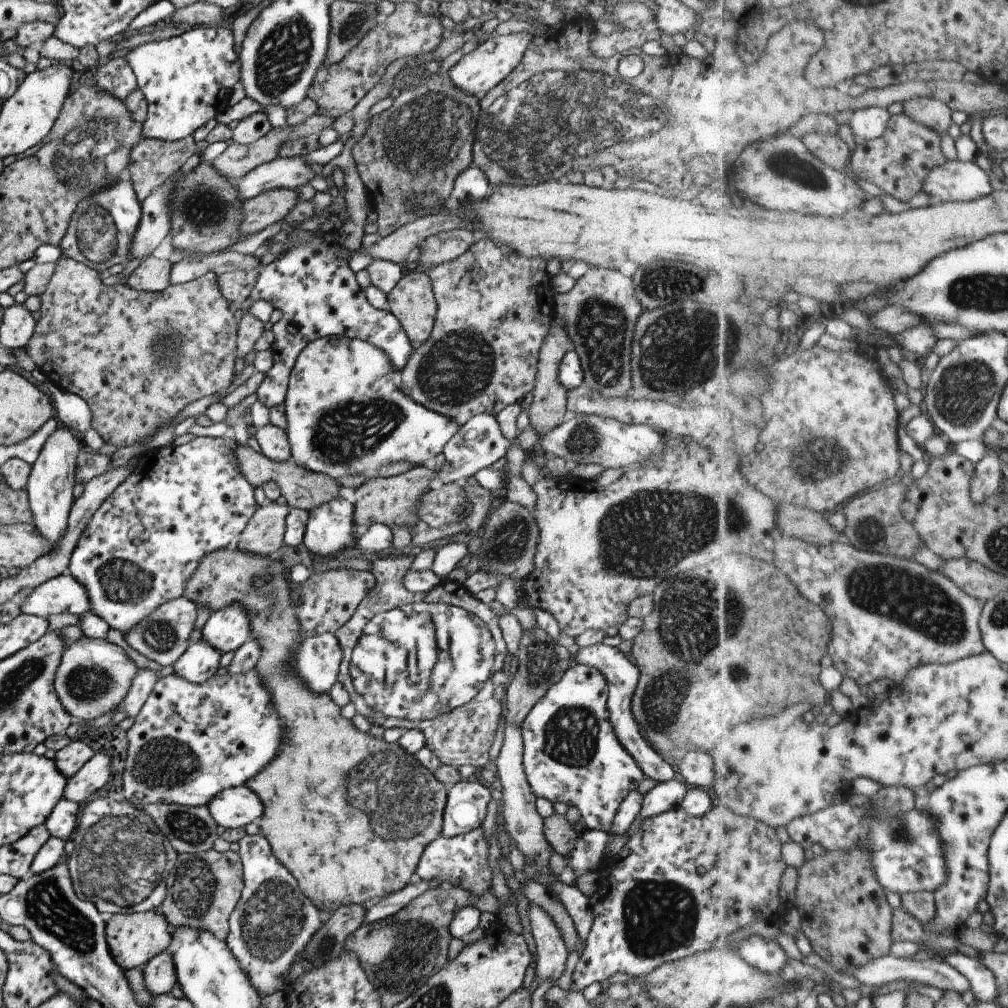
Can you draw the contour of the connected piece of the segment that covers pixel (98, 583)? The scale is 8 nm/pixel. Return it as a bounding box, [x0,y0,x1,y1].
[67,434,258,634]

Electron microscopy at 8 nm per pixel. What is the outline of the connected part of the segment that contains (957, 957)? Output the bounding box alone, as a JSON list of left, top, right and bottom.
[948,951,998,1001]

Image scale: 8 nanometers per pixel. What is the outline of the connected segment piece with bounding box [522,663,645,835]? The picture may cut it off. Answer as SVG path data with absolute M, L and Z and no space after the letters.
M573 663L562 678L556 684L552 684L546 695L528 712L522 724L522 739L523 770L534 795L546 798L553 804L561 802L578 808L586 829L602 830L610 835L618 806L630 792L638 791L645 777L638 762L620 744L614 733L610 712L607 710L608 698L606 678L592 667Z

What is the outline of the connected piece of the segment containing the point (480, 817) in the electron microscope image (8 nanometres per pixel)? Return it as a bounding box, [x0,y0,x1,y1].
[441,782,491,837]

